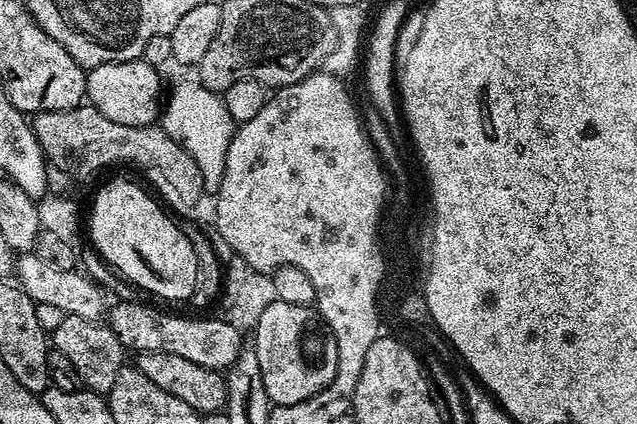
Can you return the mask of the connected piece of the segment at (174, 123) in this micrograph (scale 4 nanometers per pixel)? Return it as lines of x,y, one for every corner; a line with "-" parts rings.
197,79
180,82
171,91
170,98
168,97
169,93
160,114
162,130
172,139
176,139
176,143
180,143
180,147
184,147
188,155
192,155
196,167
200,169
204,190
217,191
224,175
224,159
228,155
228,145
236,128
232,115
228,115
221,96
213,93
211,89
206,89

